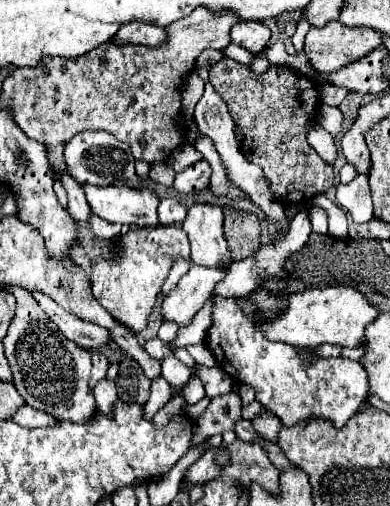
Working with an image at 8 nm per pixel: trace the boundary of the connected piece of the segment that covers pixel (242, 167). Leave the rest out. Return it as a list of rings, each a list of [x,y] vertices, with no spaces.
[[[206,83],[206,89],[204,89],[204,95],[202,99],[198,101],[196,105],[196,113],[194,113],[194,119],[196,119],[196,125],[198,129],[208,135],[212,141],[214,141],[214,147],[216,151],[220,153],[220,159],[222,159],[222,165],[226,167],[226,173],[228,173],[228,179],[240,189],[246,193],[246,197],[264,213],[264,219],[266,219],[266,229],[270,233],[270,245],[276,243],[278,239],[282,239],[286,233],[288,233],[288,227],[290,227],[290,217],[284,213],[280,201],[276,199],[276,195],[272,195],[272,189],[268,187],[268,179],[264,179],[264,171],[260,171],[260,167],[248,163],[248,159],[244,159],[244,153],[240,151],[240,143],[234,139],[234,121],[228,113],[228,107],[224,103],[224,99],[216,93],[216,89]]]

